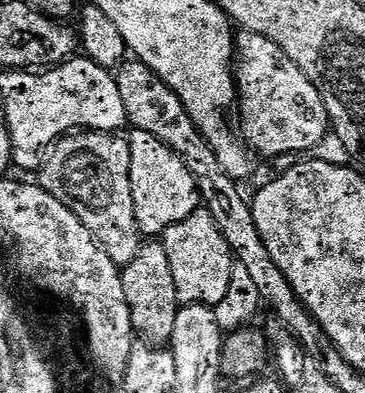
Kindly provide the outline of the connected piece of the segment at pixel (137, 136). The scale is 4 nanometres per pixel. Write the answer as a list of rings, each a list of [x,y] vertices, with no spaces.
[[[138,129],[131,133],[127,135],[130,144],[130,192],[134,192],[138,228],[141,235],[160,236],[196,211],[202,202],[200,189],[180,155],[162,144],[162,140]]]

